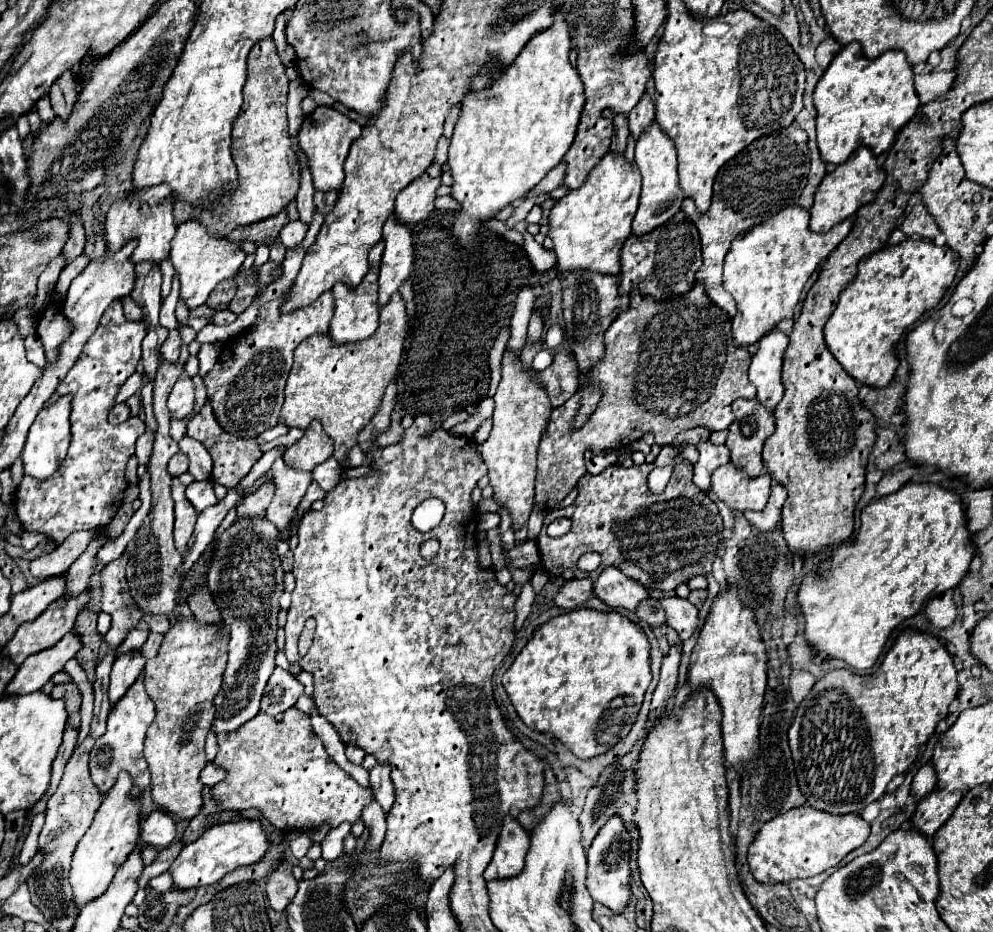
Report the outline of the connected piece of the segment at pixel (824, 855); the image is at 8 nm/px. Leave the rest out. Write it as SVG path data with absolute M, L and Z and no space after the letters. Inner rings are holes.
M802 805L764 823L748 851L750 871L756 881L766 885L814 877L836 867L850 851L858 849L868 835L870 825L860 815L828 815Z

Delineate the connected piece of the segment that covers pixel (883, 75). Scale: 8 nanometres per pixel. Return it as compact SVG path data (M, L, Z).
M854 41L834 57L830 67L818 81L814 91L814 105L816 105L816 133L818 133L820 155L826 163L838 165L838 163L846 163L848 157L860 147L872 149L874 155L888 151L900 127L904 127L904 123L908 123L916 115L920 107L920 99L914 91L912 67L906 63L902 51L888 51L878 59L866 59L860 43Z

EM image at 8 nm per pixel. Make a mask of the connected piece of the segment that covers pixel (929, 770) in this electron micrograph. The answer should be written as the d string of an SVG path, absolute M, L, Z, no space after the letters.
M928 763L928 765L924 765L924 767L914 775L912 795L916 795L916 801L920 801L920 799L926 797L928 793L932 793L934 787L936 787L936 773L934 773L932 763Z

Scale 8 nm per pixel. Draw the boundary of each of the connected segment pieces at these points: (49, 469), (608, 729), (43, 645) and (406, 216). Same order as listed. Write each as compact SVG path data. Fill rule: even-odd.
M70 395L60 397L56 403L44 407L36 421L32 423L30 431L28 431L28 439L22 451L22 459L24 459L24 471L36 479L46 479L48 475L52 475L56 471L56 467L60 467L60 461L66 457L66 449L70 443Z
M576 609L552 617L536 629L534 637L504 673L502 685L516 713L530 729L554 735L580 759L592 759L612 749L630 733L650 679L650 643L636 623L620 613Z
M90 587L84 589L80 595L72 597L72 595L66 595L66 597L60 597L56 599L54 603L50 603L50 607L32 623L24 623L18 627L16 635L12 637L12 641L4 647L4 655L8 655L16 665L22 665L22 661L38 651L44 651L44 649L50 649L52 645L56 645L68 631L74 629L74 621L78 617L78 613L88 605L90 601Z
M432 163L424 175L414 179L408 187L404 187L396 197L396 215L402 223L416 225L426 219L434 209L436 189L440 187L442 165Z

